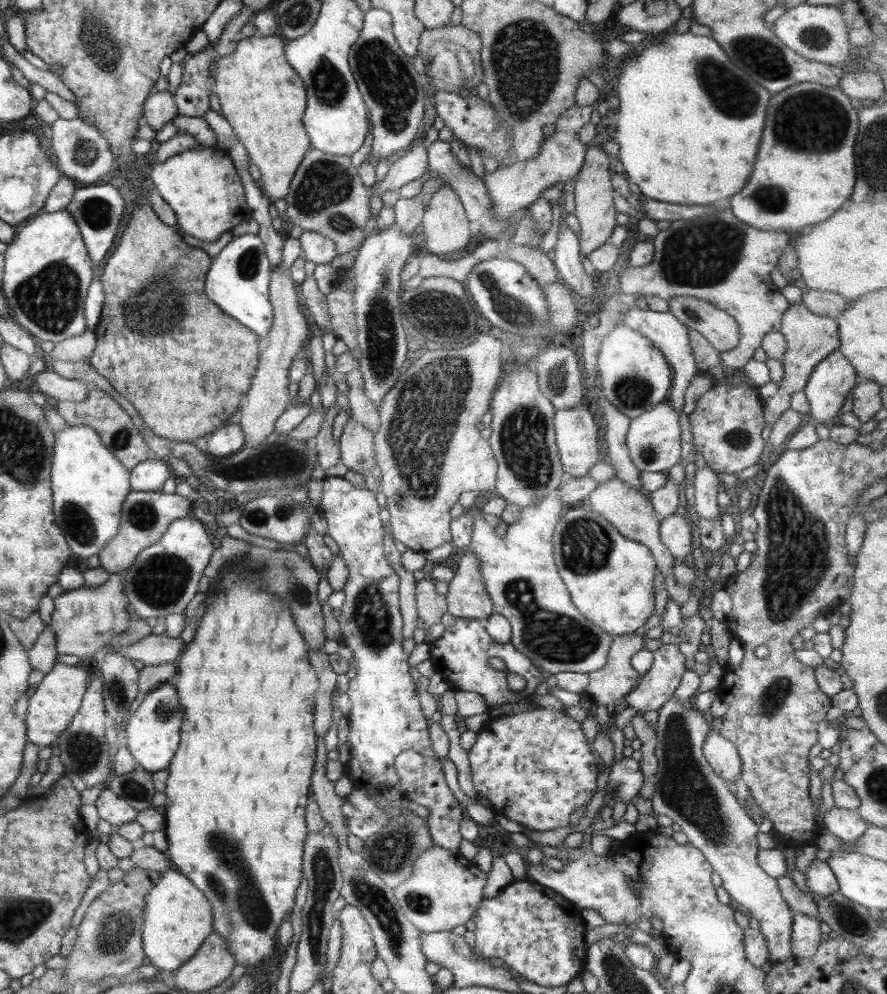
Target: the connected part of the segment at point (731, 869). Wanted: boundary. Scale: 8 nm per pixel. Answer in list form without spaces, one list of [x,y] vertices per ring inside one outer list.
[[[674,696],[659,708],[658,714],[654,728],[658,770],[652,798],[653,814],[665,814],[674,821],[674,827],[688,837],[688,843],[699,850],[713,872],[720,876],[721,886],[730,898],[742,904],[749,917],[758,920],[758,930],[768,943],[770,960],[788,960],[794,955],[790,942],[794,911],[782,898],[777,880],[758,865],[761,849],[757,844],[759,826],[748,816],[726,781],[713,771],[703,753],[704,741],[712,728],[708,727],[701,712],[694,707],[686,710]]]

